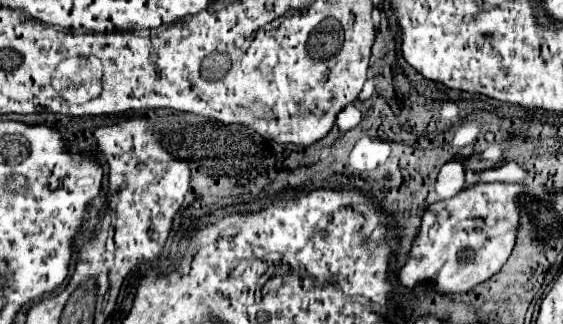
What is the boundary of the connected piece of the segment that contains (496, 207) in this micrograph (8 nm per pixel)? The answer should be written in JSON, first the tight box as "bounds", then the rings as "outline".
{"bounds":[400,184,526,292],"outline":[[[476,184],[446,202],[436,202],[426,208],[418,238],[410,250],[406,266],[400,270],[400,284],[414,288],[422,282],[432,282],[440,292],[468,292],[476,284],[494,276],[508,260],[520,224],[520,198],[526,194],[524,184]]]}

